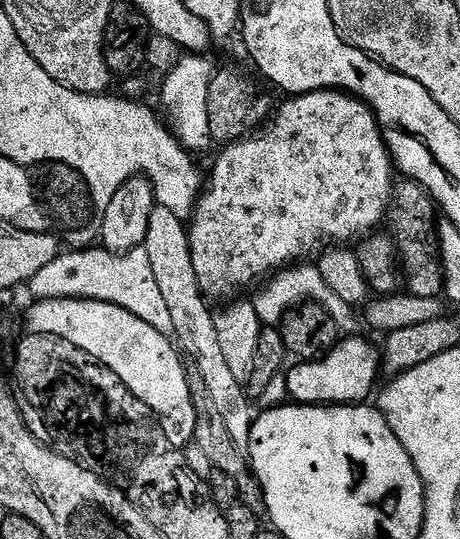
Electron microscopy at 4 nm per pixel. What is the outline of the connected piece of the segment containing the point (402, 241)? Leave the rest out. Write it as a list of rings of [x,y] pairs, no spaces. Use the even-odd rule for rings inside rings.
[[[404,181],[392,193],[390,204],[390,235],[396,241],[396,254],[402,268],[402,279],[406,284],[407,294],[414,297],[434,297],[440,299],[444,295],[444,262],[440,259],[440,236],[438,234],[438,204],[432,194],[420,183]]]

